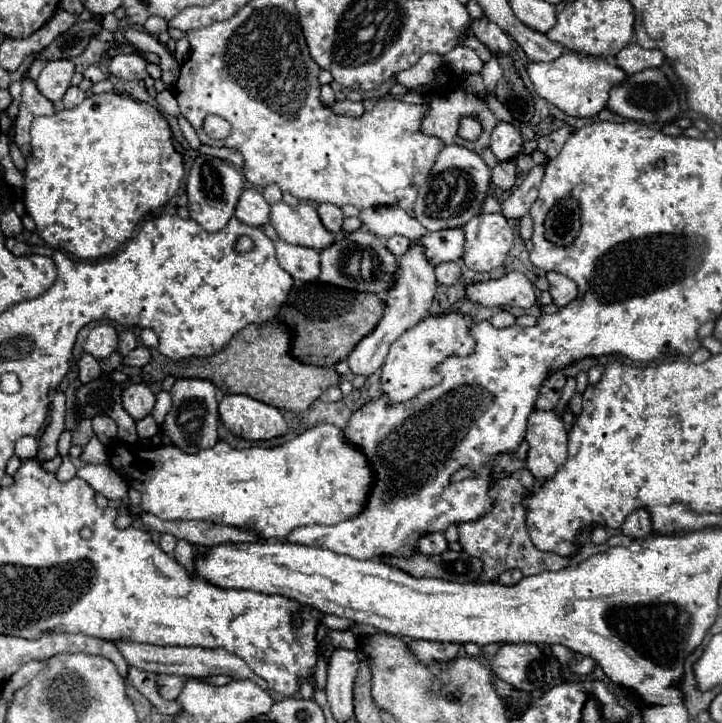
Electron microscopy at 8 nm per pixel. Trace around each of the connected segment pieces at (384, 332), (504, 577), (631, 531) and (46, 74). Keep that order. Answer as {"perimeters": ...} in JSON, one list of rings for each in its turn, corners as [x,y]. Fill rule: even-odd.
{"perimeters":[[[[411,246],[401,258],[399,258],[399,280],[395,284],[395,288],[391,288],[385,296],[385,310],[383,316],[379,320],[379,324],[375,326],[375,330],[371,334],[367,334],[365,338],[361,338],[357,342],[357,346],[351,350],[351,354],[347,356],[347,364],[351,368],[353,374],[357,376],[371,376],[375,370],[381,368],[389,346],[409,328],[417,326],[429,312],[431,302],[435,298],[437,292],[437,280],[435,280],[435,272],[433,266],[429,264],[429,260],[423,254],[423,248],[419,246]]],[[[507,570],[497,578],[497,582],[503,584],[503,586],[515,586],[521,578],[523,578],[523,574],[519,570]]],[[[635,510],[633,514],[629,514],[621,526],[621,532],[633,540],[639,538],[647,538],[651,534],[651,520],[649,514],[645,510]]],[[[53,60],[41,70],[35,84],[47,100],[57,104],[67,92],[73,74],[75,74],[75,66],[71,60]]]]}

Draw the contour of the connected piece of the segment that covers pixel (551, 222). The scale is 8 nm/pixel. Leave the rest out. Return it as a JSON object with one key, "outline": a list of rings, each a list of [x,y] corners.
{"outline":[[[573,198],[559,200],[545,218],[545,238],[555,246],[571,246],[581,230],[579,202]]]}

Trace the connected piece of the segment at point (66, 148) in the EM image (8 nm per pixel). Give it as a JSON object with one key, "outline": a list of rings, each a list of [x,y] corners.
{"outline":[[[117,94],[87,96],[77,108],[59,110],[31,122],[31,156],[25,166],[25,210],[37,226],[37,234],[55,248],[93,260],[111,254],[127,242],[145,212],[169,202],[183,178],[183,156],[173,148],[173,134],[165,118],[145,102],[133,102]]]}

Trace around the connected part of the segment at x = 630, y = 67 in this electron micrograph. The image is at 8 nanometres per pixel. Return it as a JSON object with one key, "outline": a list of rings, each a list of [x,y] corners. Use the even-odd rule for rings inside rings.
{"outline":[[[633,42],[617,54],[615,62],[627,74],[635,74],[635,72],[647,70],[647,68],[659,68],[665,62],[665,56],[661,50],[645,50]]]}

